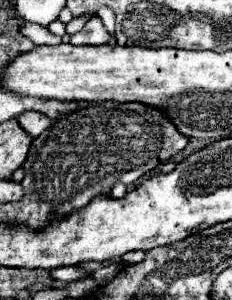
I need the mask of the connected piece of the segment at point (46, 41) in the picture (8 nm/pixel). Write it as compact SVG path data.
M22 23L20 25L20 33L26 35L28 39L32 39L36 45L58 45L62 39L52 35L46 27L40 25L32 25L32 23Z

